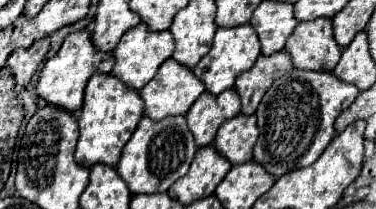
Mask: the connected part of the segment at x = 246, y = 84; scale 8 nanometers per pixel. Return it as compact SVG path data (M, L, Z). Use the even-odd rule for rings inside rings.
M277 52L273 56L259 56L251 70L237 76L235 90L241 96L241 114L249 116L255 114L263 94L269 90L269 86L287 74L293 68L287 52Z

